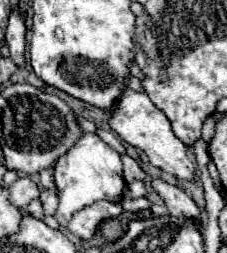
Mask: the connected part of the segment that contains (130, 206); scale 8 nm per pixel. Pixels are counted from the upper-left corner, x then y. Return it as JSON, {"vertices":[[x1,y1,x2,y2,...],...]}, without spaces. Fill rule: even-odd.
{"vertices":[[145,197,122,201,123,210,127,212,139,212,149,209,151,205,151,202]]}

